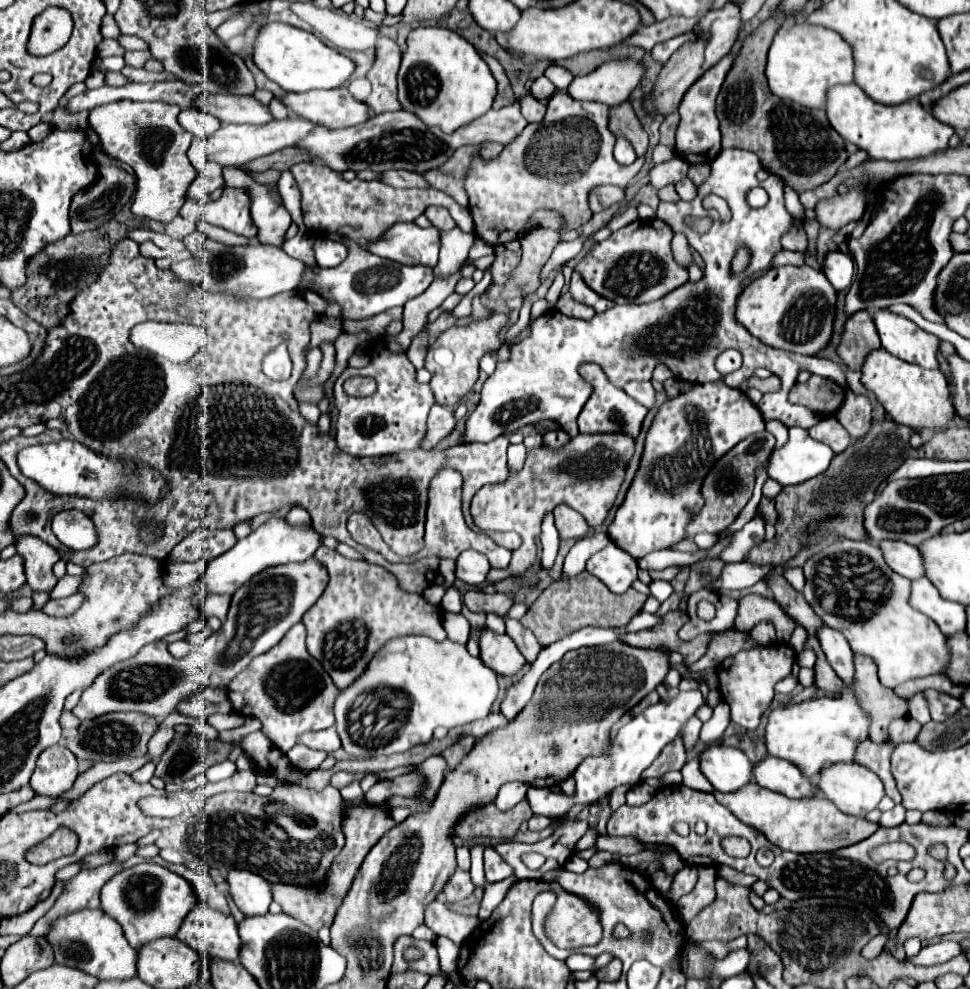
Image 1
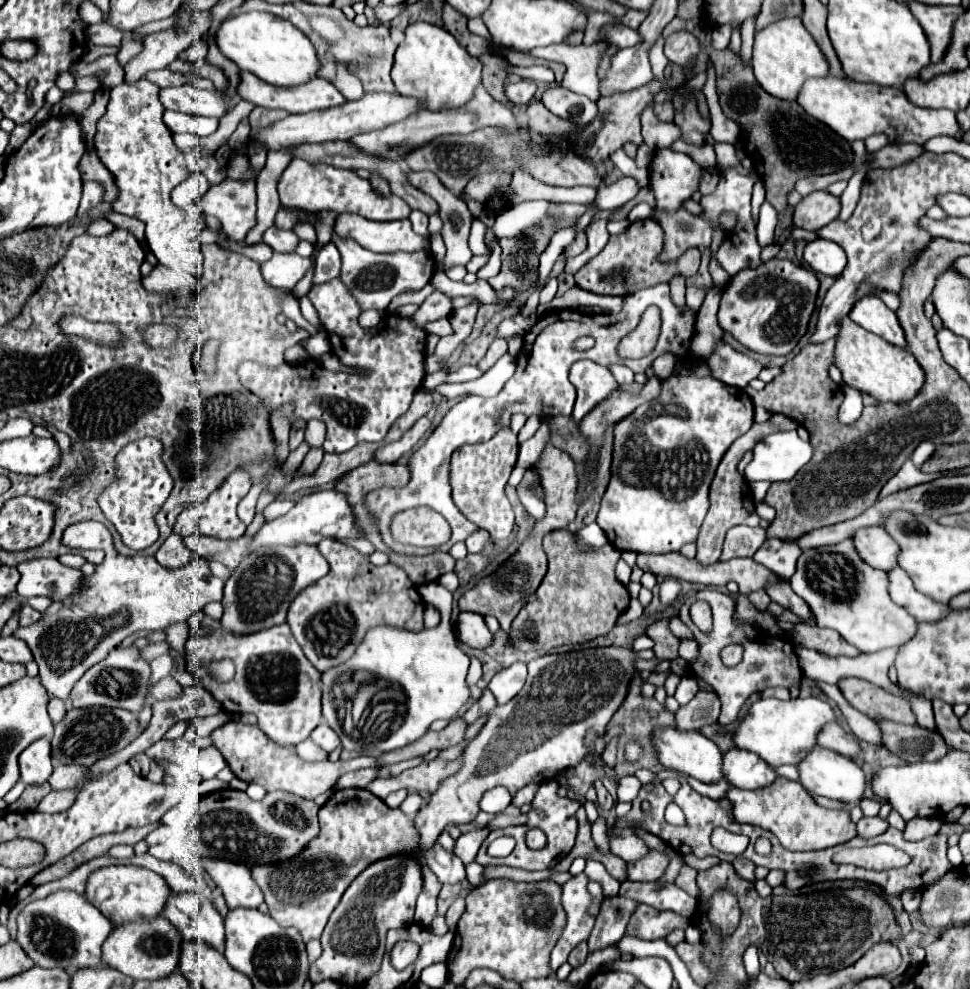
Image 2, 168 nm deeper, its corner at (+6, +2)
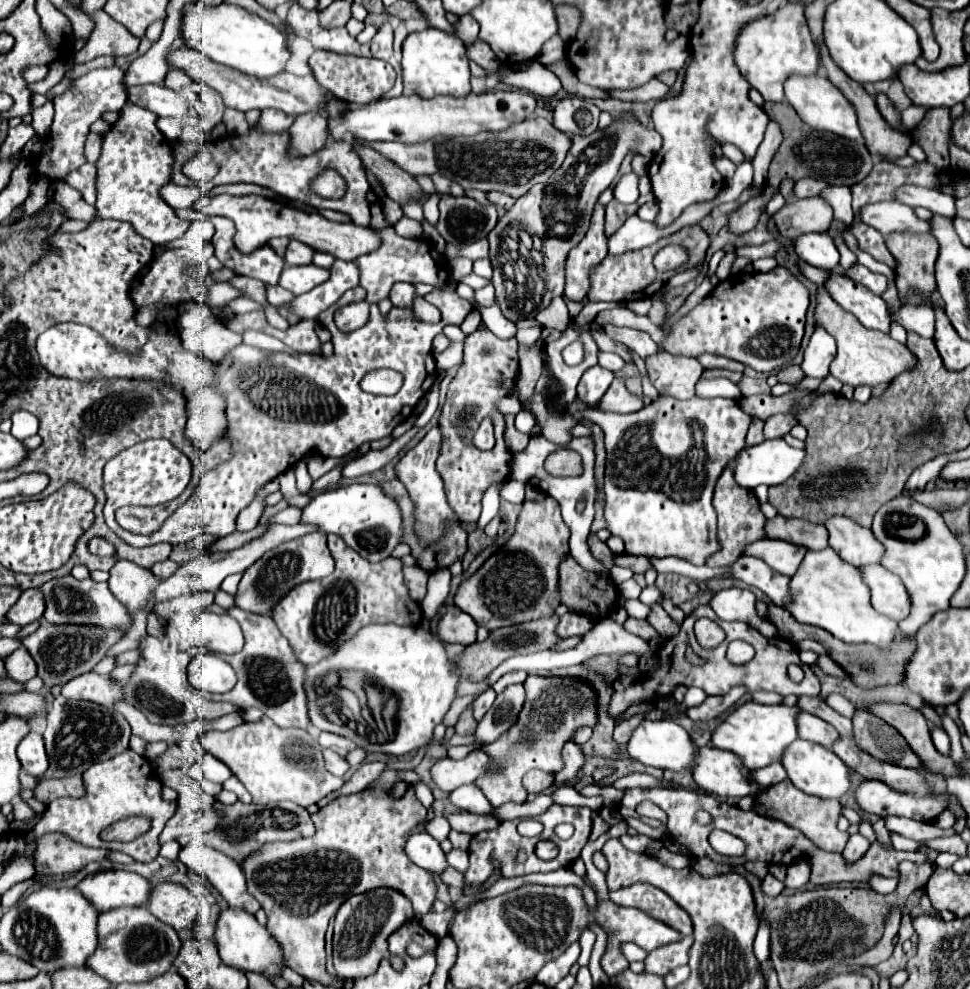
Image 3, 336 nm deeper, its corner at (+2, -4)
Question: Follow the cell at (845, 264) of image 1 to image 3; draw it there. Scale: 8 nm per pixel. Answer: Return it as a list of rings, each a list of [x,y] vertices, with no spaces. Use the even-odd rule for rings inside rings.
[[[805,234],[795,238],[795,252],[801,260],[805,260],[811,266],[823,268],[823,270],[837,270],[839,268],[839,250],[829,234]]]

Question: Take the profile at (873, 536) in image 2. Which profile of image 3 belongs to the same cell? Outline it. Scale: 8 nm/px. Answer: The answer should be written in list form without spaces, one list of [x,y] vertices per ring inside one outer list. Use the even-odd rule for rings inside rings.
[[[831,516],[825,522],[829,530],[829,546],[849,564],[865,566],[877,564],[883,556],[883,548],[869,528],[859,526],[847,516]]]

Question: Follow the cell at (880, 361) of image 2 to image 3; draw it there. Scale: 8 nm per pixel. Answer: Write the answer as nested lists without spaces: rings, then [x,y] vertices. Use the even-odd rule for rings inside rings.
[[[819,286],[817,288],[817,306],[815,306],[815,326],[825,328],[837,342],[837,356],[831,362],[831,374],[849,386],[877,386],[877,384],[889,384],[893,378],[897,378],[901,372],[913,368],[915,360],[907,346],[893,340],[889,334],[869,330],[861,322],[855,320],[853,314],[845,312],[831,296],[829,292]]]

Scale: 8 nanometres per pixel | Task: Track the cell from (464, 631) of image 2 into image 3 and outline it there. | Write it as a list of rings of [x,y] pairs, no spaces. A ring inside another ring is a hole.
[[[443,606],[435,630],[431,624],[431,632],[435,632],[435,636],[443,642],[455,642],[467,646],[475,642],[477,624],[469,614],[461,612],[457,606]]]

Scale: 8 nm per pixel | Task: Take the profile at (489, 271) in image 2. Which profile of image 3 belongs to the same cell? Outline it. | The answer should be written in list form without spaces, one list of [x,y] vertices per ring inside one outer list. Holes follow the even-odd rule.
[[[490,282],[487,288],[481,288],[475,292],[475,300],[481,306],[493,306],[495,304],[495,294],[493,294],[493,284]]]

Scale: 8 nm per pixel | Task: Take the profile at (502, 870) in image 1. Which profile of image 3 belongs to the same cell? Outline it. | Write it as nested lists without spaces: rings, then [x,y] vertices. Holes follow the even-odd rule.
[[[587,928],[583,929],[583,932],[581,933],[581,938],[579,939],[581,953],[577,961],[581,967],[588,966],[595,940],[596,935],[591,930]]]

